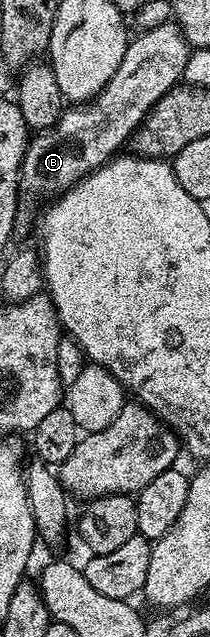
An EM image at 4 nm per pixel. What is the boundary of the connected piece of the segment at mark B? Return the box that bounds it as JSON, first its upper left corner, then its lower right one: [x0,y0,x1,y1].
[19,22,193,197]

